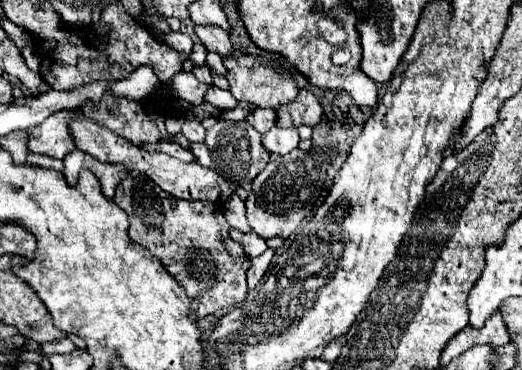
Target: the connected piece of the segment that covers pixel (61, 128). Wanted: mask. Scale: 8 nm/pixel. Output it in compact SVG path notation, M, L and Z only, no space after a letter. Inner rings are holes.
M74 111L52 113L48 121L26 129L28 133L28 151L38 155L48 155L54 159L64 159L76 147L72 145L72 137L68 137L68 117Z

